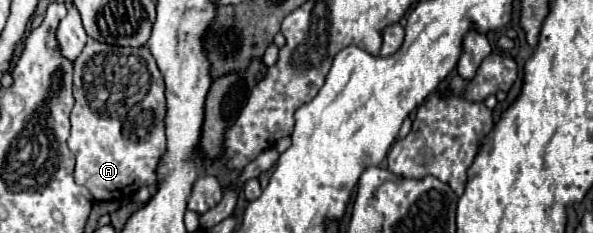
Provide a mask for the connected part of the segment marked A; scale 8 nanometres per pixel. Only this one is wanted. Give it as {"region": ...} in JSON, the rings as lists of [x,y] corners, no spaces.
{"region":[[[88,40],[82,54],[74,60],[74,110],[70,114],[72,132],[68,146],[76,156],[74,180],[86,186],[96,202],[118,202],[130,198],[142,186],[154,186],[156,164],[166,148],[162,116],[166,112],[164,80],[150,50],[120,48],[98,40]]]}

